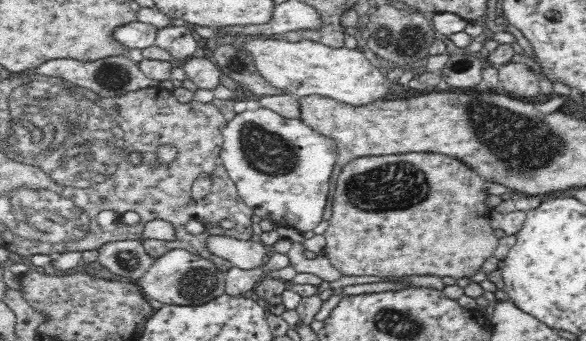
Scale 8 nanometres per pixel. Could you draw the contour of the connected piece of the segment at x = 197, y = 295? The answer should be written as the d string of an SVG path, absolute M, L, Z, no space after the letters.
M175 248L154 259L153 265L135 282L147 297L169 305L203 305L226 293L226 277L209 259Z

